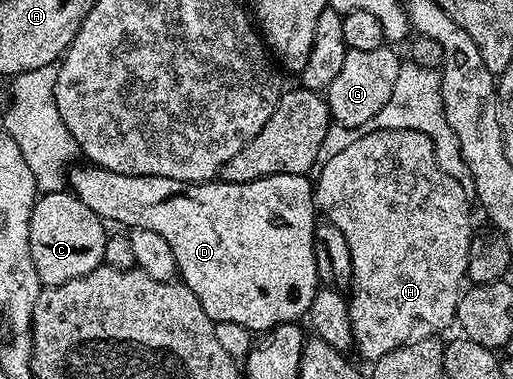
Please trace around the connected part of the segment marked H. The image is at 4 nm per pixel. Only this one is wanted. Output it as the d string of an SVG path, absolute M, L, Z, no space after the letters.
M382 129L375 131L371 135L363 136L356 140L345 151L339 152L328 162L323 163L317 171L319 178L314 178L313 188L315 191L315 203L318 212L326 220L334 223L341 235L345 235L345 243L349 245L349 259L351 260L351 283L349 286L349 315L351 316L351 326L355 336L354 348L359 349L361 356L367 363L373 363L378 357L389 355L397 347L407 344L412 340L416 332L415 324L428 325L428 330L439 331L446 325L454 326L459 312L459 300L465 292L465 282L467 281L467 264L469 263L469 247L473 236L471 229L471 205L467 202L467 193L463 190L461 182L455 178L454 172L446 173L441 171L437 163L437 155L429 135L421 131L409 131L408 129Z

